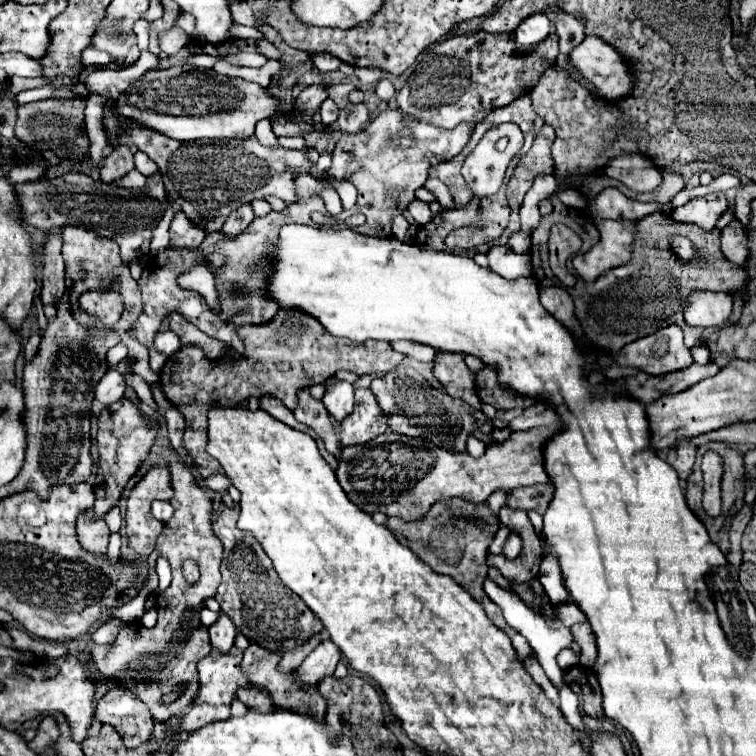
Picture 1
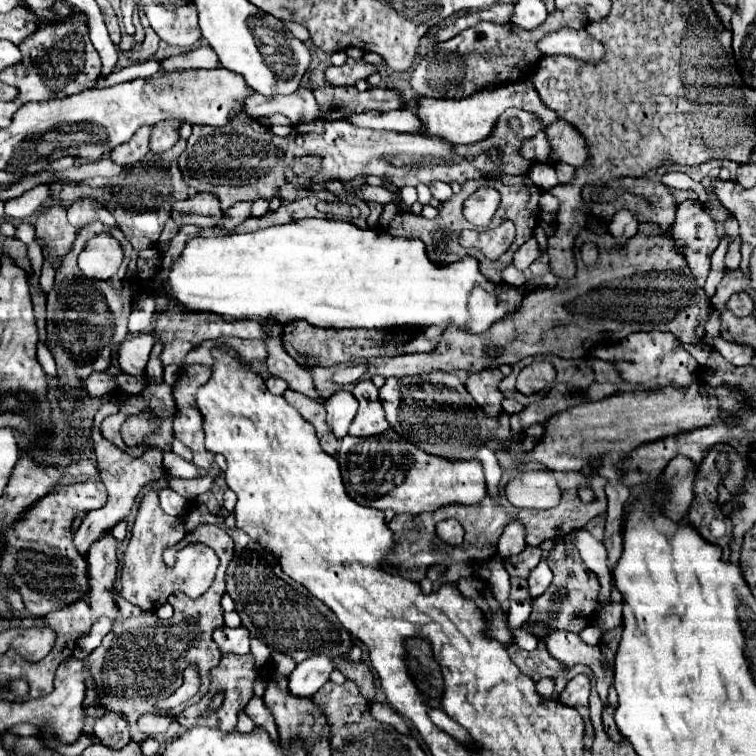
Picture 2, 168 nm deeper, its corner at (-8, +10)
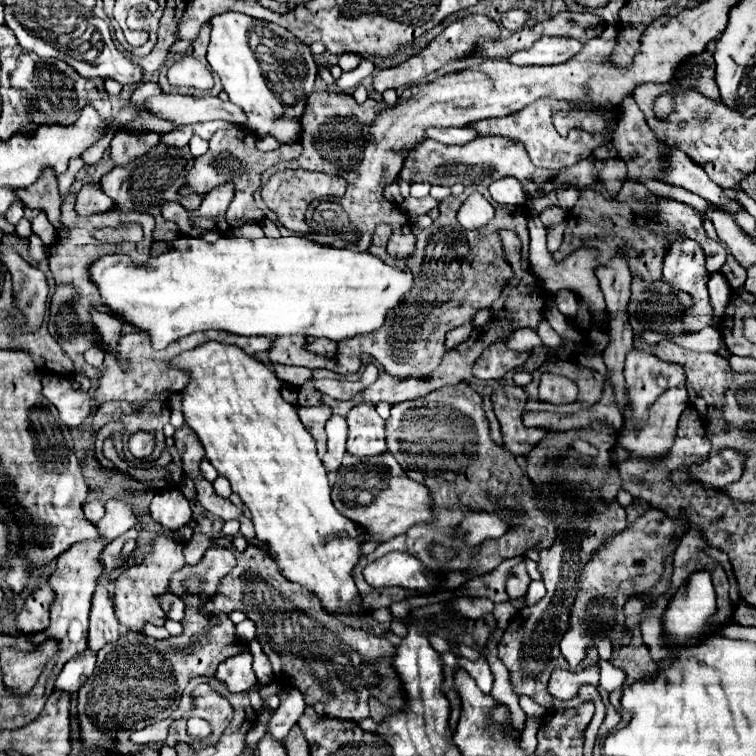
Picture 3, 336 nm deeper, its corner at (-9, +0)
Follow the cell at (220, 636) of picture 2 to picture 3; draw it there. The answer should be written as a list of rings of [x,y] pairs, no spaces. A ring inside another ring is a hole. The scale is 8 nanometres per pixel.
[[[249,650],[225,660],[219,664],[215,678],[225,682],[229,692],[249,692],[257,684],[257,676],[253,674],[253,656]]]

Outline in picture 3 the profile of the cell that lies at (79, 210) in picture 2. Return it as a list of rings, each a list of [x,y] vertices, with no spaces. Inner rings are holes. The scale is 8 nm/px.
[[[91,182],[79,190],[75,210],[81,216],[89,216],[89,214],[97,214],[97,212],[107,212],[113,206],[115,206],[115,202],[111,198],[107,198],[105,192],[101,192],[99,182]]]

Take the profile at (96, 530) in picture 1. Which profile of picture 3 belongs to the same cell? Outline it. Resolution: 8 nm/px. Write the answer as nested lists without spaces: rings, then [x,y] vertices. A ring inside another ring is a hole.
[[[97,586],[93,596],[93,606],[89,614],[89,634],[87,634],[87,648],[91,652],[99,652],[105,644],[117,642],[121,626],[115,618],[113,602],[105,590],[105,586]]]

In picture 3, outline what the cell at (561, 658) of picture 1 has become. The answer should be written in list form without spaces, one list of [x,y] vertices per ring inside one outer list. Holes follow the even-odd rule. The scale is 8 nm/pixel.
[[[533,580],[527,594],[525,594],[525,606],[537,604],[545,596],[545,584],[541,580]]]

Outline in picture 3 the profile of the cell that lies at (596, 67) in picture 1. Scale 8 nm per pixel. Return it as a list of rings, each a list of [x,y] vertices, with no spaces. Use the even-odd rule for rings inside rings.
[[[551,36],[551,38],[543,38],[537,40],[531,48],[527,50],[519,50],[511,56],[507,56],[507,62],[517,64],[517,66],[547,66],[547,64],[563,64],[567,60],[571,60],[579,50],[581,50],[581,42],[575,38],[559,38],[559,36]]]

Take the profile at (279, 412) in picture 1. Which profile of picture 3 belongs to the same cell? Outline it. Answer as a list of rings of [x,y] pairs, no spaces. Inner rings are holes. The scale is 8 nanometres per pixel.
[[[321,404],[319,408],[303,408],[301,410],[301,422],[305,424],[305,428],[311,432],[311,436],[317,442],[317,452],[323,458],[325,450],[327,450],[327,434],[325,434],[325,422],[333,416],[331,408]]]

